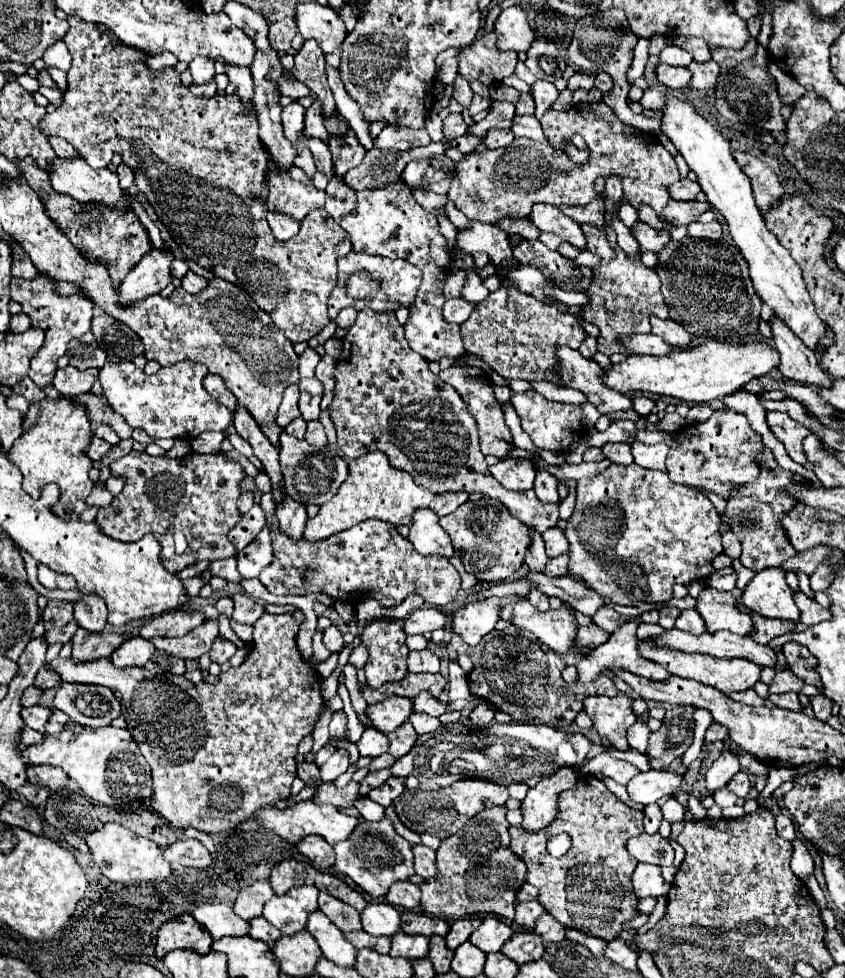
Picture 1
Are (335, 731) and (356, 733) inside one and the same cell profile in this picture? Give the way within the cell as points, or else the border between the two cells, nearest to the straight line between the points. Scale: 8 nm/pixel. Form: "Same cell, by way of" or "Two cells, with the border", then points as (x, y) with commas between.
Two cells, with the border (343, 710), (344, 713), (346, 713), (347, 717), (347, 740)

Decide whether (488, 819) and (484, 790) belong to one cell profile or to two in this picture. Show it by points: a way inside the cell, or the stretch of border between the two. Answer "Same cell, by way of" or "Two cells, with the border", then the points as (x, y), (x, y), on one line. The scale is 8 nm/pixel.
Two cells, with the border (442, 840), (457, 833), (474, 815), (481, 813), (484, 809), (506, 804)

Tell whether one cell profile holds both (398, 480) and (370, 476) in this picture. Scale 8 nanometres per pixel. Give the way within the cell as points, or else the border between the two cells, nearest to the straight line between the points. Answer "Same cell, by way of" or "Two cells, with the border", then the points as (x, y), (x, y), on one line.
Same cell, by way of (378, 479)

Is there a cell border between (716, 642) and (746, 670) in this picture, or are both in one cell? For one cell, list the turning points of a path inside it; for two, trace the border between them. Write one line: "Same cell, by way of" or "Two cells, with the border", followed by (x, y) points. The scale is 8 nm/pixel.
Two cells, with the border (652, 639), (655, 641), (655, 644), (686, 653), (708, 654), (726, 659), (742, 658), (753, 661), (756, 665), (761, 665), (763, 668)

